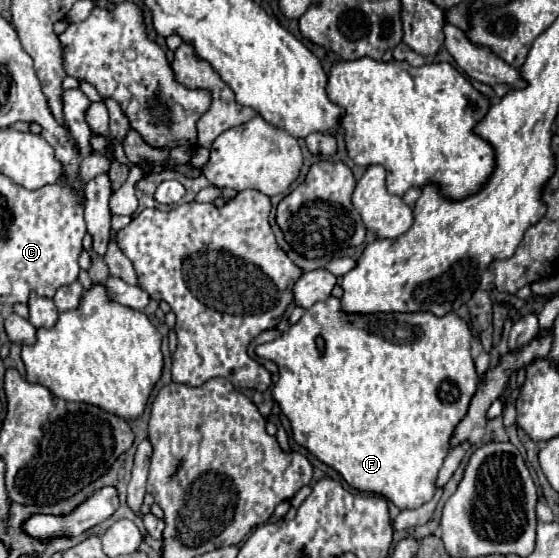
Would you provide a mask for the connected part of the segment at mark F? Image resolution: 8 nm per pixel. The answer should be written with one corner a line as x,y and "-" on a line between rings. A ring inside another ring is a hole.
329,296
325,302
313,304
303,318
293,324
287,332
283,332
277,340
269,344
257,346
257,354
265,360
273,360
279,366
279,382
273,388
273,398
279,404
281,412
291,420
293,428
293,440
301,446
305,446
313,456
317,456
323,464
335,468
343,480
353,486
359,492
371,492
381,494
387,500
391,500
399,510
413,510
421,504
429,502
435,494
435,480
443,466
443,460
451,452
451,436
455,434
455,426
465,418
469,402
477,390
477,372
471,358
471,330
465,320
461,320
455,312
445,314
443,318
437,318
431,312
415,312
415,314
371,314
371,316
347,316
341,312
339,300
-
315,336
325,338
325,354
319,354
315,346

